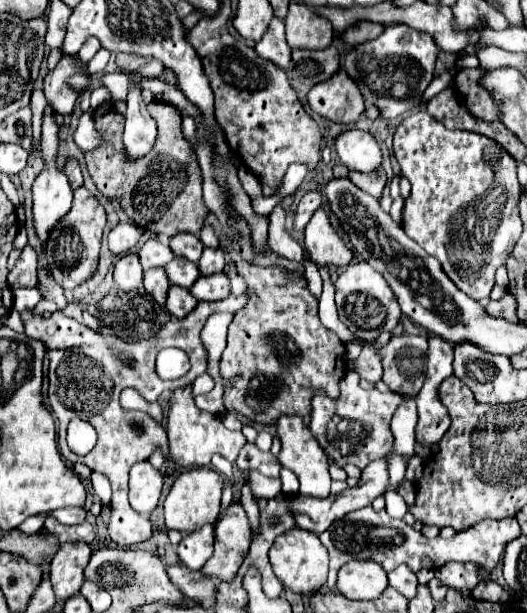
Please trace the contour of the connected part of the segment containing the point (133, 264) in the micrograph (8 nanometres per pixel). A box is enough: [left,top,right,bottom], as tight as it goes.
[115,252,143,290]

